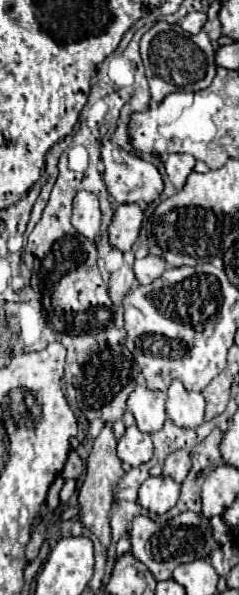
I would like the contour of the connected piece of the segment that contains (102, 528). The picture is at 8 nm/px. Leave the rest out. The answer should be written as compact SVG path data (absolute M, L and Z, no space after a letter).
M106 423L100 435L94 439L94 447L88 457L88 473L78 491L78 501L82 507L82 523L86 529L90 529L98 537L104 549L108 549L110 545L110 507L114 501L112 489L122 475L124 475L124 469L122 469L122 461L116 455L116 437L114 437L112 425Z

